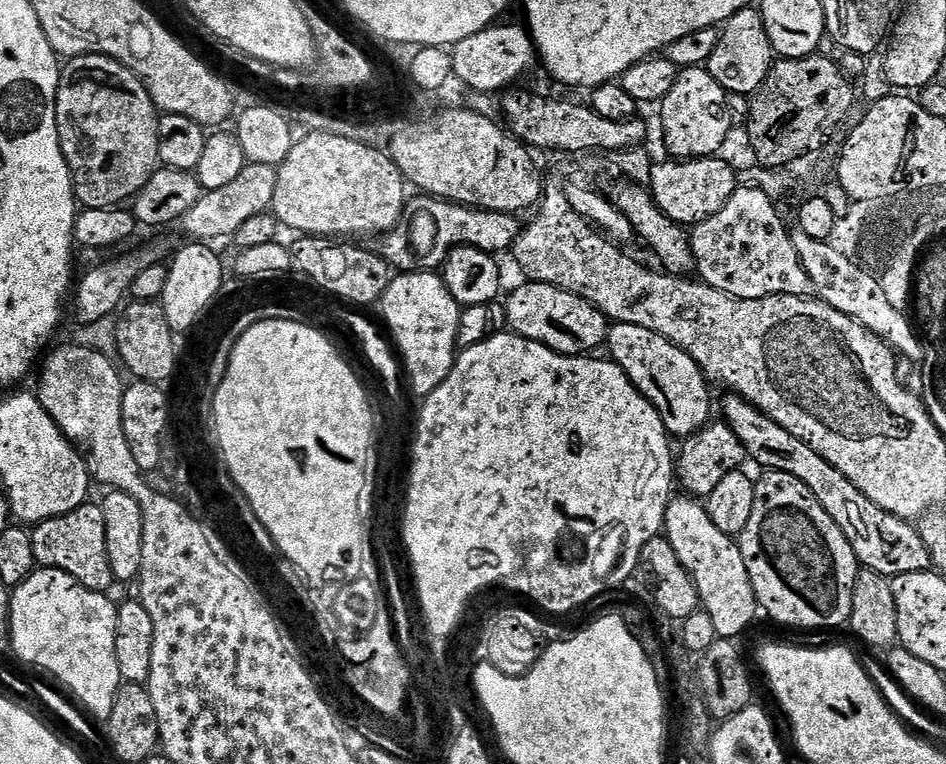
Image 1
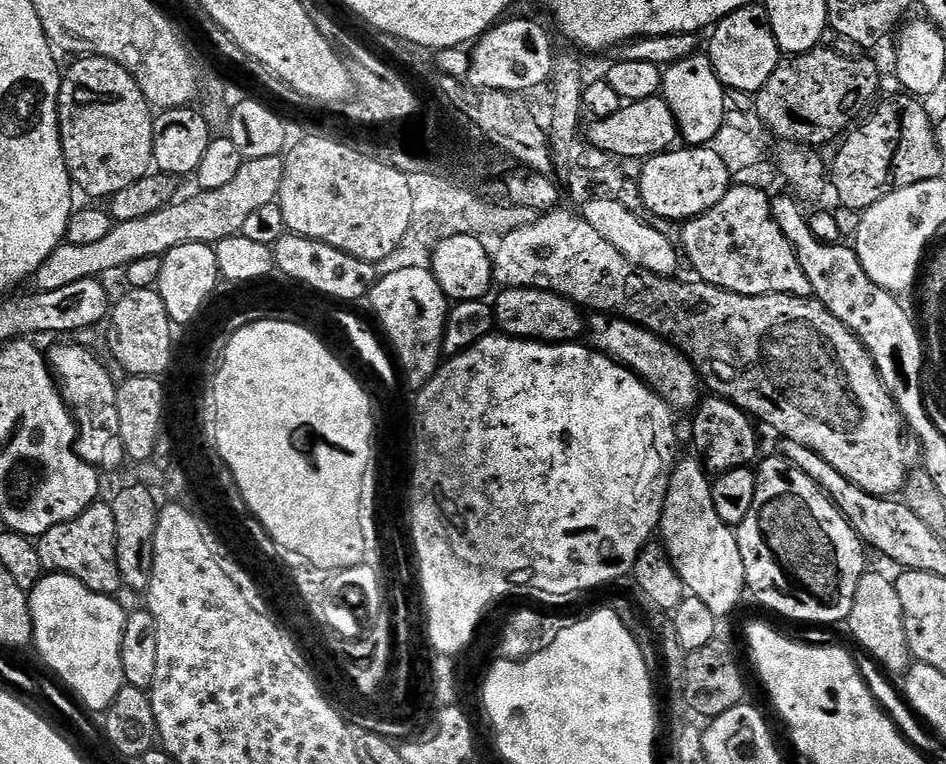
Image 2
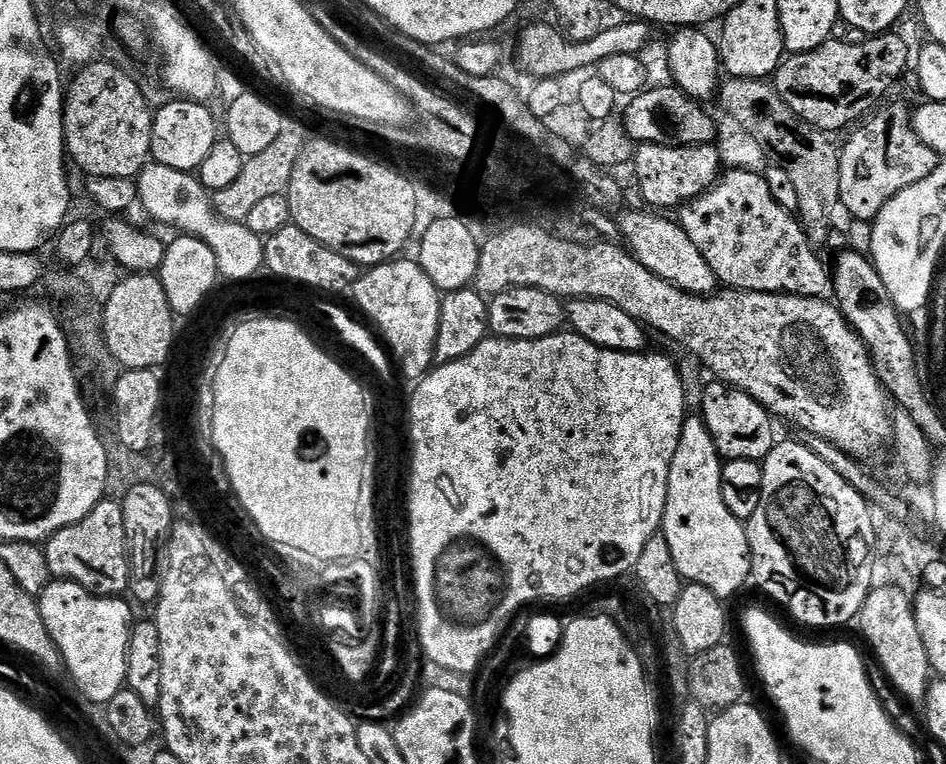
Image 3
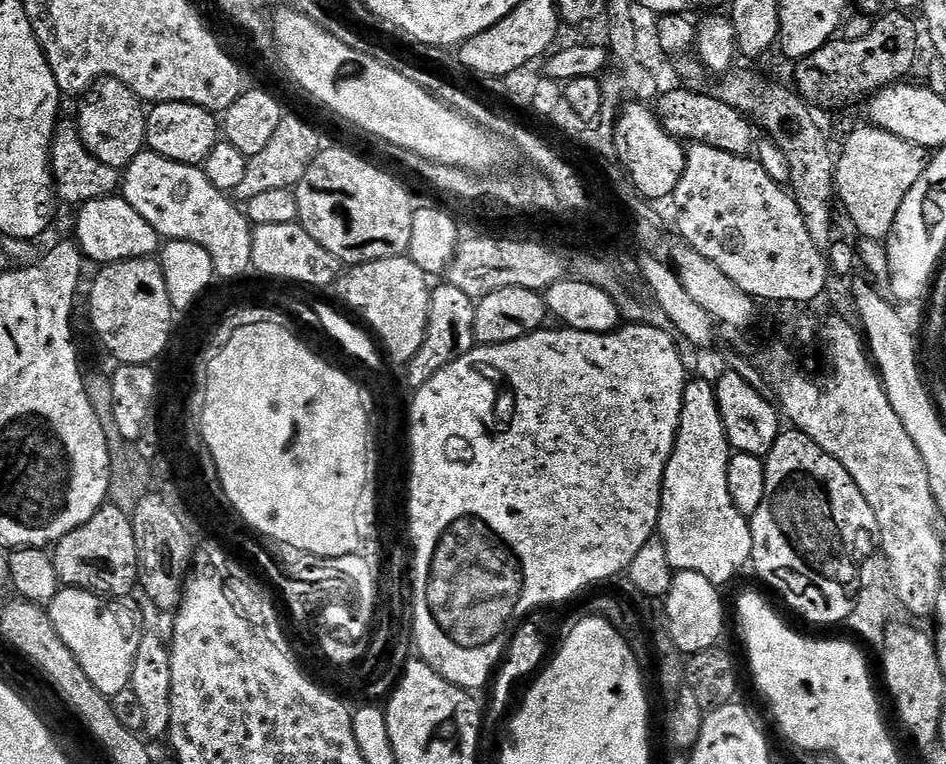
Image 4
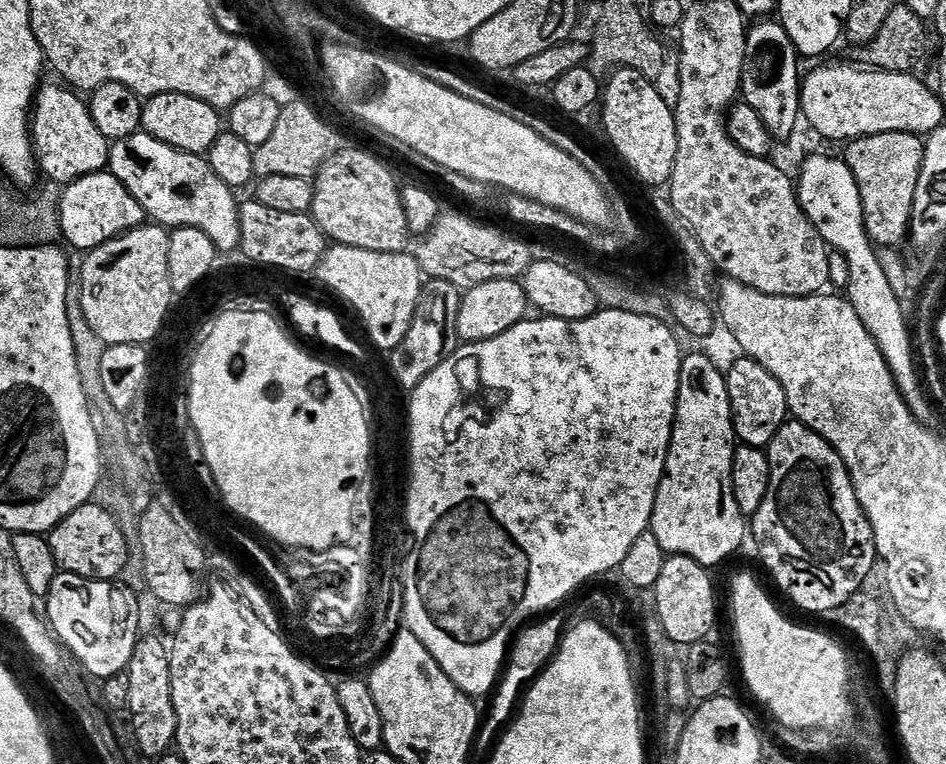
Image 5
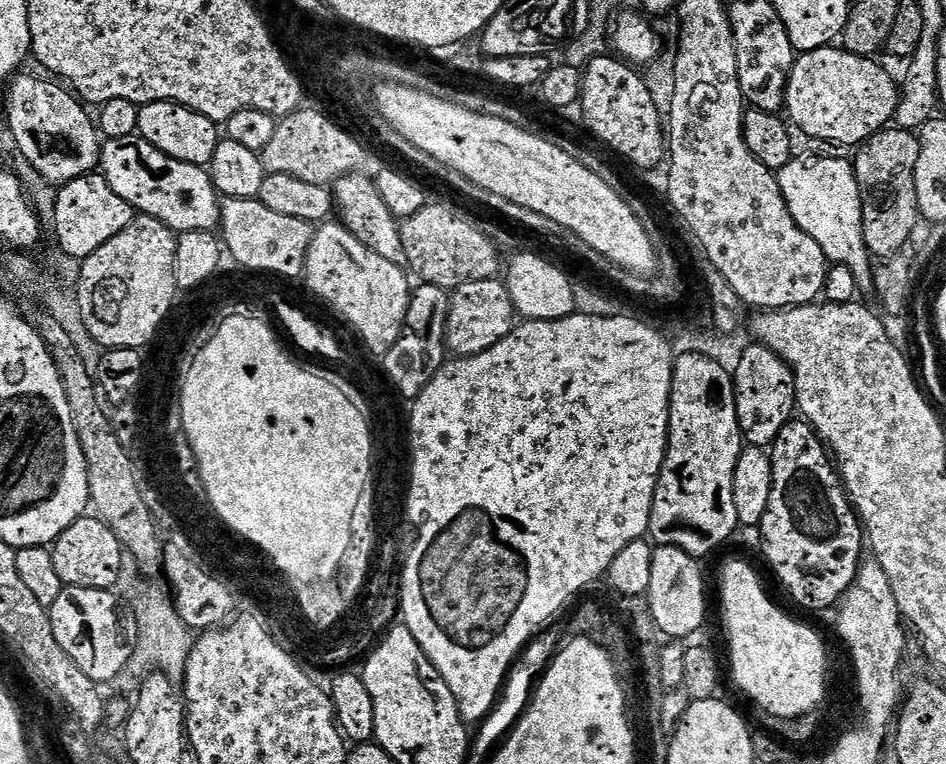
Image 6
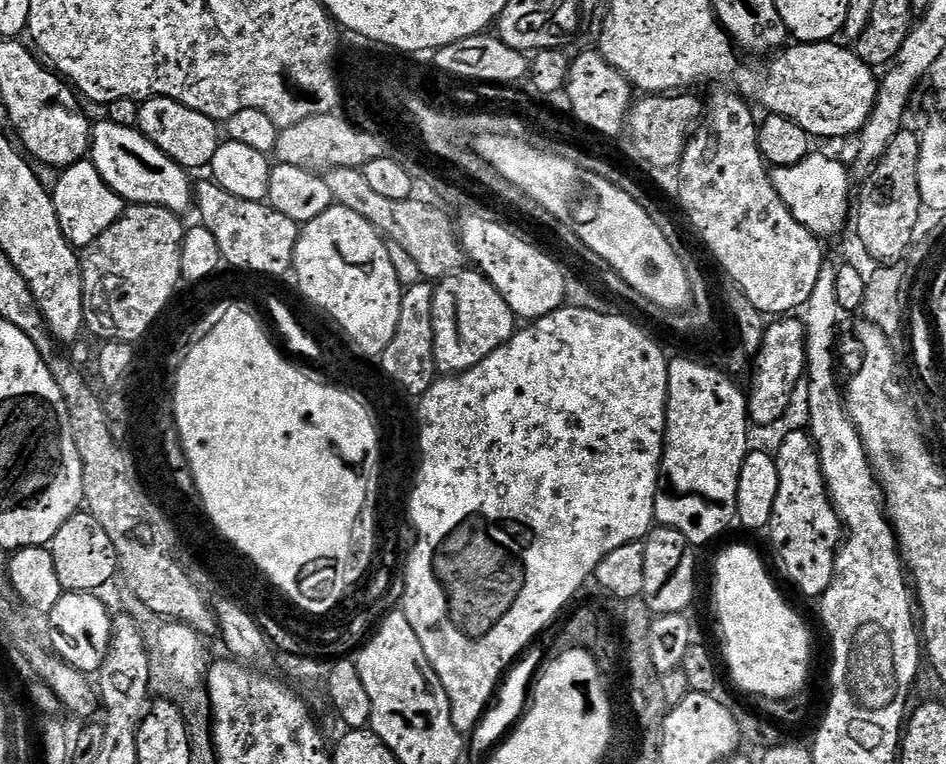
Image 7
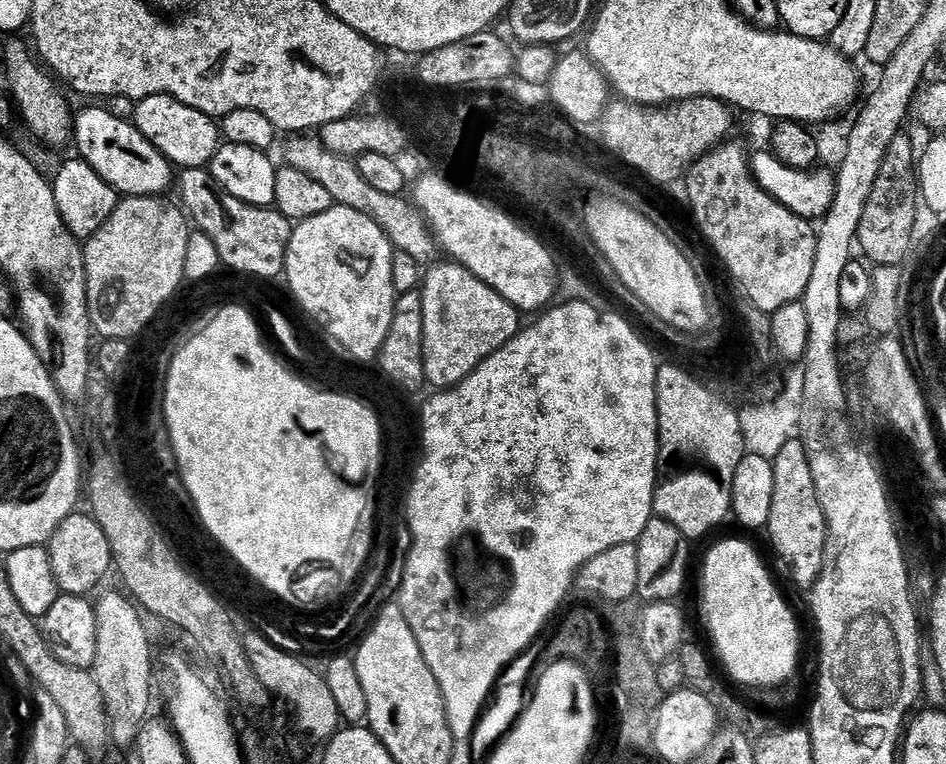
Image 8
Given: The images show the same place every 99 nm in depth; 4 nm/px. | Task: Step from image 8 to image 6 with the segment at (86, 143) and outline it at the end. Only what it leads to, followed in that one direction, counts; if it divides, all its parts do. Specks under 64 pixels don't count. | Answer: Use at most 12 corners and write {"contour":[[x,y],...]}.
{"contour":[[139,135],[107,139],[100,172],[173,232],[220,225],[203,166]]}

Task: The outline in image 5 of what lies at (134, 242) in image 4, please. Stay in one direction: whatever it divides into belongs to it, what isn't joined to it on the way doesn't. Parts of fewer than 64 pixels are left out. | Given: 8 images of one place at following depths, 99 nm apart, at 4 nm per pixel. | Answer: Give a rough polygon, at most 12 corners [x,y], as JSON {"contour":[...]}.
{"contour":[[110,171],[63,193],[59,235],[91,254],[145,223]]}

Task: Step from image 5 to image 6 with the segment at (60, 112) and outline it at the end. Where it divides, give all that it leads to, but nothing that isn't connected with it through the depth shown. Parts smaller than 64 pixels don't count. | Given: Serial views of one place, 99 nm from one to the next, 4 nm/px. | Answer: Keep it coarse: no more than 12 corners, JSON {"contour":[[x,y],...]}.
{"contour":[[12,78],[6,125],[63,186],[99,167],[95,119],[67,87]]}

